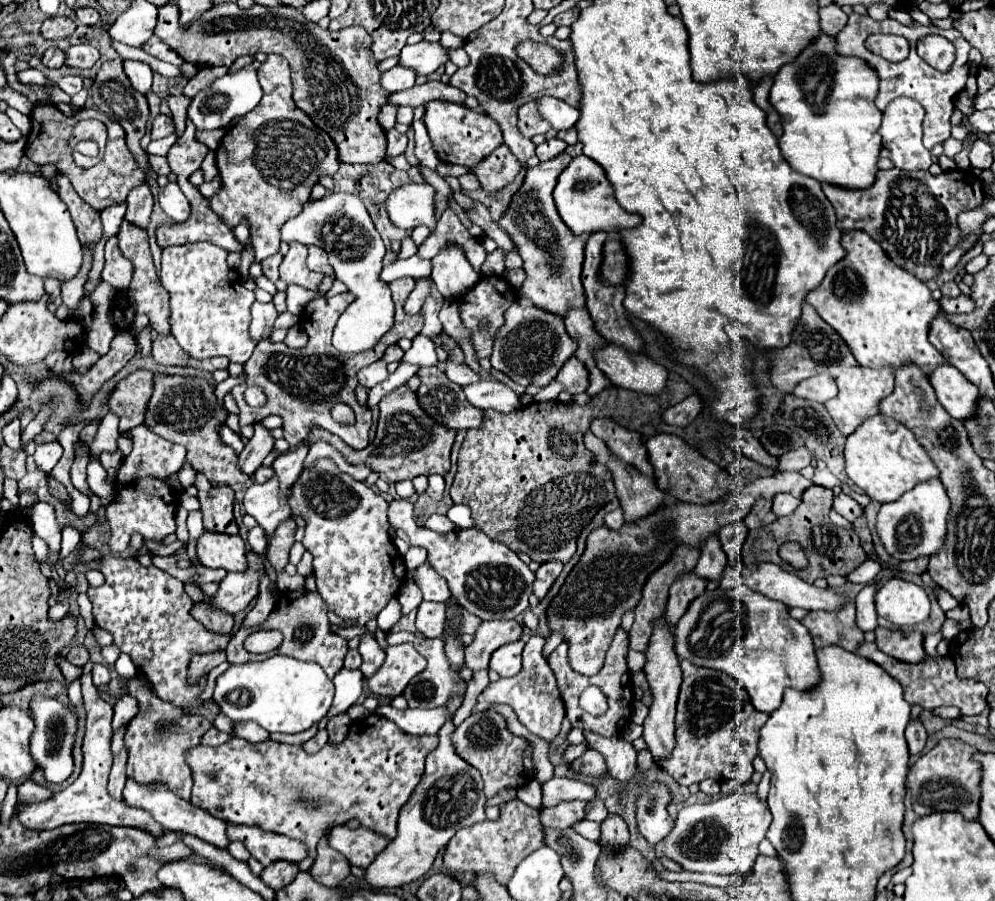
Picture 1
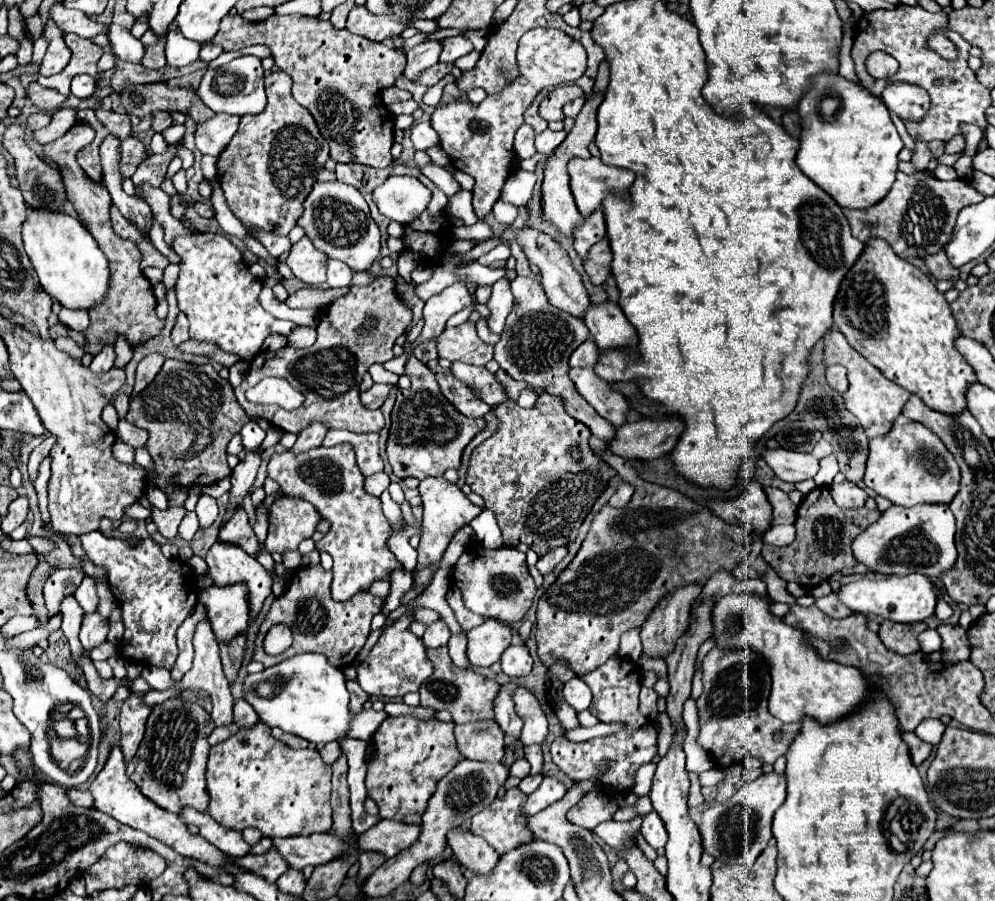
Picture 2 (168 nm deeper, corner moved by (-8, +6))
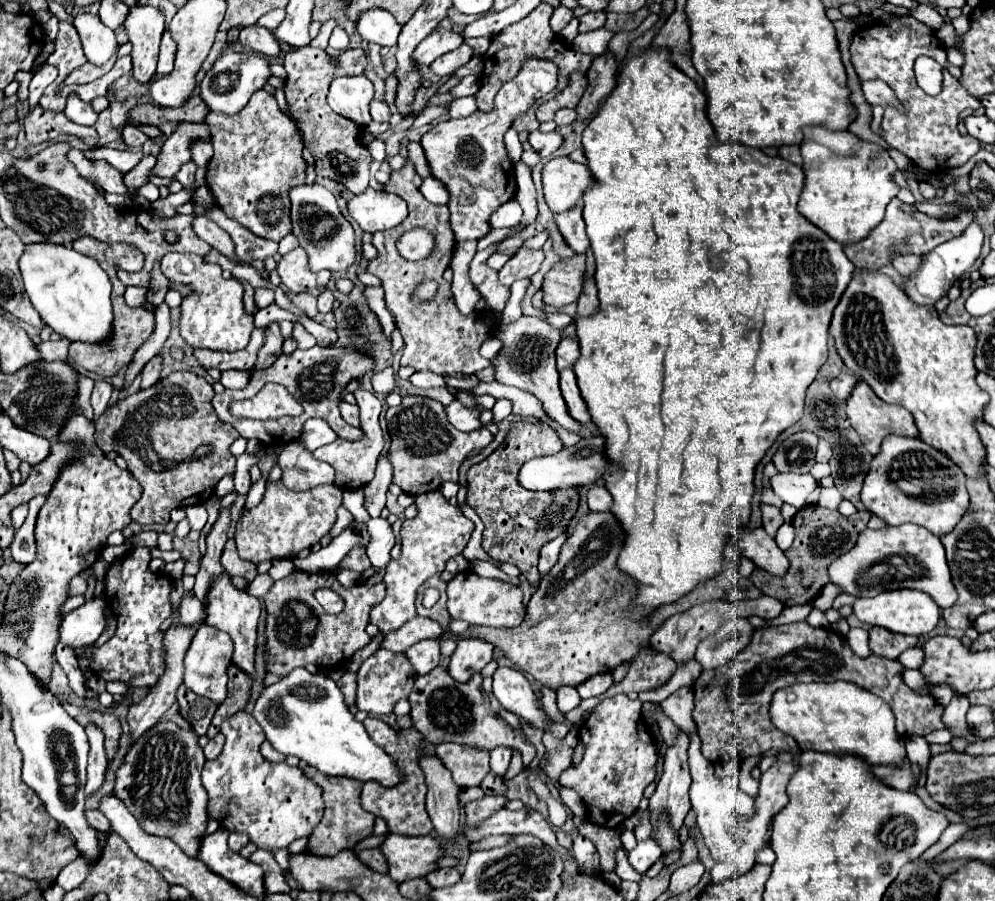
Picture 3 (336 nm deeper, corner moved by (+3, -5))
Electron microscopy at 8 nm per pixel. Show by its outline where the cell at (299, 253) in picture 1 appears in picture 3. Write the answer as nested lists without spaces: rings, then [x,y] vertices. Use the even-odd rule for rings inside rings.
[[[294,248],[292,252],[288,252],[286,256],[282,256],[282,260],[278,262],[278,274],[282,284],[298,294],[298,292],[310,292],[310,294],[318,294],[318,274],[310,272],[308,268],[308,256],[304,252],[304,248]]]

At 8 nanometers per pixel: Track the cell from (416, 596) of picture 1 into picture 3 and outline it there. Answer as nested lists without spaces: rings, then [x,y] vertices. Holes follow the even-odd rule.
[[[380,648],[368,660],[364,660],[358,670],[358,696],[356,696],[358,710],[364,710],[368,714],[390,714],[398,700],[408,698],[414,686],[414,678],[416,672],[408,662],[406,654]]]

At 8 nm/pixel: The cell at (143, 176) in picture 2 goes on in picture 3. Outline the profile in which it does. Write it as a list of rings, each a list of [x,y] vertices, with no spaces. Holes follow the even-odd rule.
[[[180,124],[174,134],[166,140],[166,144],[162,146],[160,154],[156,156],[156,166],[150,170],[150,176],[162,176],[162,178],[174,178],[174,174],[178,174],[180,164],[190,160],[190,150],[188,144],[192,138],[210,138],[210,130],[208,126],[202,124]]]

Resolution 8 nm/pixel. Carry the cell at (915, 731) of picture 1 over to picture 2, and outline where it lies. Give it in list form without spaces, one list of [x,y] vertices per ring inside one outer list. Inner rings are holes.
[[[903,733],[903,741],[907,743],[909,747],[909,755],[911,755],[911,761],[913,765],[921,765],[929,755],[931,755],[931,745],[921,741],[915,733]]]

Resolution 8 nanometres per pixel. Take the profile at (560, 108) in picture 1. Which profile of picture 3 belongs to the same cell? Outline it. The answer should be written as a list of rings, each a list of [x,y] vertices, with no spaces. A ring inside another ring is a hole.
[[[562,108],[562,110],[558,110],[558,112],[556,112],[556,116],[554,116],[554,122],[556,122],[558,126],[572,124],[574,120],[576,120],[576,112],[574,112],[574,110],[570,110],[570,108]]]

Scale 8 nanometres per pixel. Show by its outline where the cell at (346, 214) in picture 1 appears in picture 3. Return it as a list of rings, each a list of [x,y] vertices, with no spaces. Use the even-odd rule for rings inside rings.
[[[302,184],[290,190],[292,200],[292,234],[300,240],[300,246],[306,250],[310,258],[310,270],[330,270],[330,272],[346,272],[356,260],[356,244],[354,244],[354,228],[342,216],[342,210],[336,202],[336,196],[320,184]]]

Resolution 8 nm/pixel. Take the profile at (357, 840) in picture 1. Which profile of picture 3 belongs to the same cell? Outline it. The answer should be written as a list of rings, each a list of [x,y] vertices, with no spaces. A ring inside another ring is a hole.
[[[388,834],[378,846],[388,860],[388,872],[394,882],[426,876],[436,868],[436,860],[442,856],[438,838],[428,836],[400,836]]]

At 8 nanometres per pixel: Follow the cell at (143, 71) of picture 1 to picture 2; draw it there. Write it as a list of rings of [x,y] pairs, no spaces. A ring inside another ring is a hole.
[[[111,23],[107,27],[107,39],[111,43],[111,53],[121,61],[139,63],[143,59],[143,43],[131,35],[129,29]]]

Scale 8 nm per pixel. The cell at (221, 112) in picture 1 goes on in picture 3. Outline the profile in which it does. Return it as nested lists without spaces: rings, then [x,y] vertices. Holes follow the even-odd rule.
[[[226,52],[218,62],[214,62],[212,70],[206,72],[204,80],[200,82],[200,96],[210,112],[222,112],[226,116],[238,114],[254,94],[260,90],[270,76],[268,60],[260,58],[260,54],[240,54],[240,52]]]

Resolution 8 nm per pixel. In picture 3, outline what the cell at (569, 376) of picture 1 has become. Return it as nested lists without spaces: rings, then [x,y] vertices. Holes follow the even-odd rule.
[[[562,338],[562,342],[558,344],[558,350],[556,350],[558,370],[572,368],[578,358],[580,358],[580,344],[572,338]]]

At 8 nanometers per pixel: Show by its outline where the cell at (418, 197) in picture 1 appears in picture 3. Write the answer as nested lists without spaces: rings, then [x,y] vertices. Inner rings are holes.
[[[374,188],[354,196],[348,202],[348,210],[364,232],[390,230],[408,216],[408,206],[400,196]]]

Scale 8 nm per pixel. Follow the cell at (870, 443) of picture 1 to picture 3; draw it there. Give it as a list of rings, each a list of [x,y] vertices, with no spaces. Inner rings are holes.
[[[888,436],[884,438],[880,452],[872,458],[872,466],[864,478],[860,492],[862,504],[890,526],[912,522],[942,536],[958,524],[968,508],[964,474],[962,470],[952,470],[952,464],[954,462],[944,458],[936,448],[924,444],[920,438]],[[942,476],[954,476],[956,486],[950,488],[948,484],[942,484]]]

